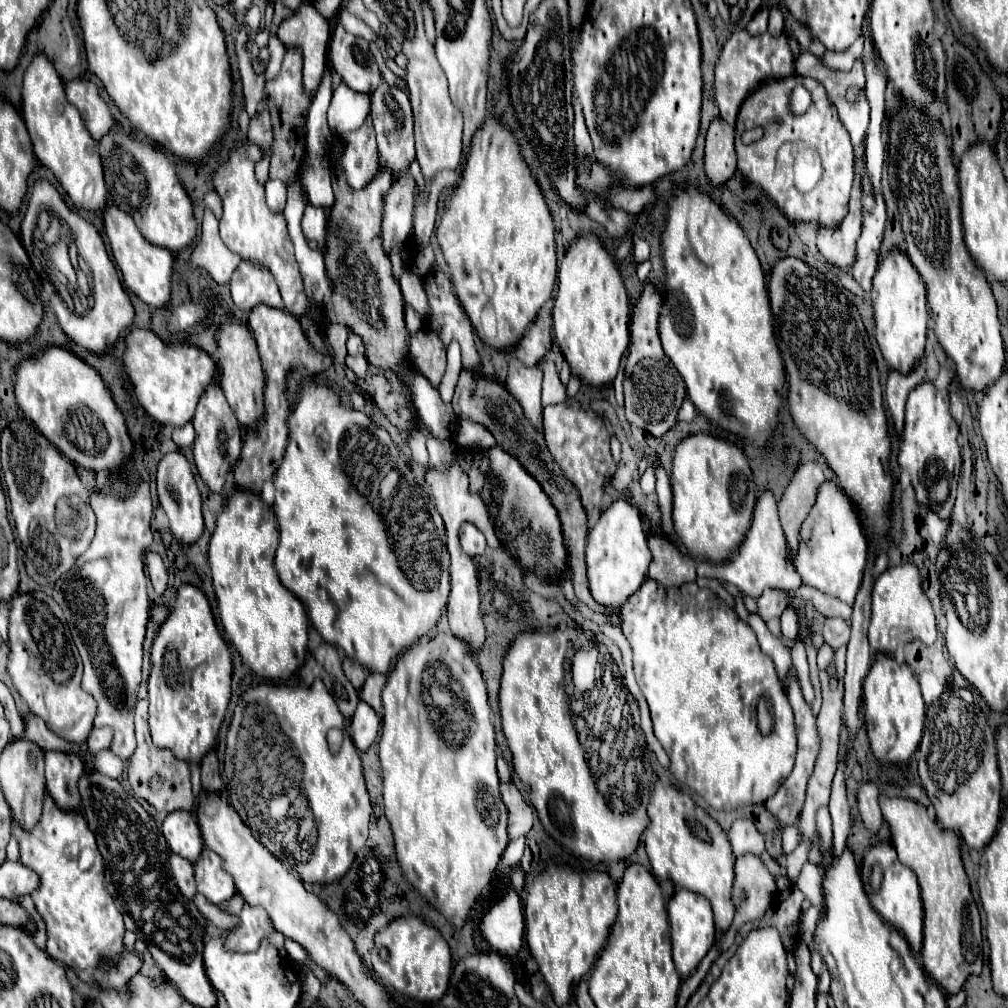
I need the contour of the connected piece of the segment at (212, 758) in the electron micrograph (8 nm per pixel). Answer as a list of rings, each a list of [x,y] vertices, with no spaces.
[[[210,751],[202,761],[202,787],[206,791],[214,791],[218,793],[220,791],[220,785],[222,785],[222,777],[220,777],[220,763],[218,763],[218,757],[214,751]]]

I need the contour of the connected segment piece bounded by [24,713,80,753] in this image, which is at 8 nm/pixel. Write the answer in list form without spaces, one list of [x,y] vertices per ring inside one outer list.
[[[28,713],[24,715],[24,737],[38,743],[44,751],[48,749],[60,749],[60,751],[72,751],[72,753],[80,753],[80,747],[78,745],[72,745],[72,743],[66,743],[62,737],[54,735],[42,717],[34,715],[34,713]]]

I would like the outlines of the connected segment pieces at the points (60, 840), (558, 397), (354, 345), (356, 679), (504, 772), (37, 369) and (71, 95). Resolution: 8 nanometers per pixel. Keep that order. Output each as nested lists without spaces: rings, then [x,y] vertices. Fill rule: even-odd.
[[[50,795],[44,797],[44,809],[40,823],[32,831],[26,831],[16,819],[12,823],[12,837],[20,845],[20,861],[38,873],[40,887],[30,895],[36,903],[36,909],[44,917],[48,925],[48,949],[46,953],[76,971],[76,975],[84,981],[94,981],[100,989],[124,989],[128,981],[140,971],[140,957],[136,953],[128,953],[122,945],[122,937],[126,933],[124,917],[118,911],[112,895],[106,889],[104,881],[104,859],[98,851],[94,835],[86,827],[86,819],[78,811],[62,811]]]
[[[540,361],[538,367],[542,369],[542,405],[558,405],[558,403],[568,403],[568,393],[566,385],[560,381],[558,369],[552,361]]]
[[[354,333],[348,337],[348,355],[362,355],[362,357],[366,357],[366,347],[364,347],[362,339],[358,339]]]
[[[344,657],[344,673],[346,673],[346,677],[350,679],[350,683],[352,683],[356,689],[360,689],[362,683],[366,681],[368,669],[364,669],[360,663],[354,663],[352,659]]]
[[[503,753],[498,754],[496,767],[500,781],[502,781],[502,783],[510,783],[510,779],[512,779],[512,777],[510,777],[510,769],[508,769]]]
[[[46,347],[40,357],[28,357],[20,361],[12,369],[12,377],[18,407],[42,431],[42,435],[46,435],[46,439],[54,443],[54,447],[58,447],[58,451],[62,451],[62,455],[66,455],[66,459],[70,459],[74,465],[80,465],[94,473],[114,471],[124,463],[126,457],[130,457],[132,443],[128,437],[128,429],[124,417],[112,401],[108,387],[104,385],[102,377],[74,353],[66,351],[64,347]]]
[[[84,79],[68,81],[66,97],[68,97],[68,103],[80,111],[90,135],[96,141],[102,139],[102,135],[106,135],[106,131],[114,125],[114,119],[94,83],[84,81]]]

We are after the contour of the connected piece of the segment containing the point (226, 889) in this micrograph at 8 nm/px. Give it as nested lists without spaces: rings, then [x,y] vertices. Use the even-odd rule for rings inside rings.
[[[204,849],[200,859],[194,863],[194,871],[196,871],[196,887],[210,903],[220,905],[236,895],[234,879],[224,869],[222,859],[214,851]]]

